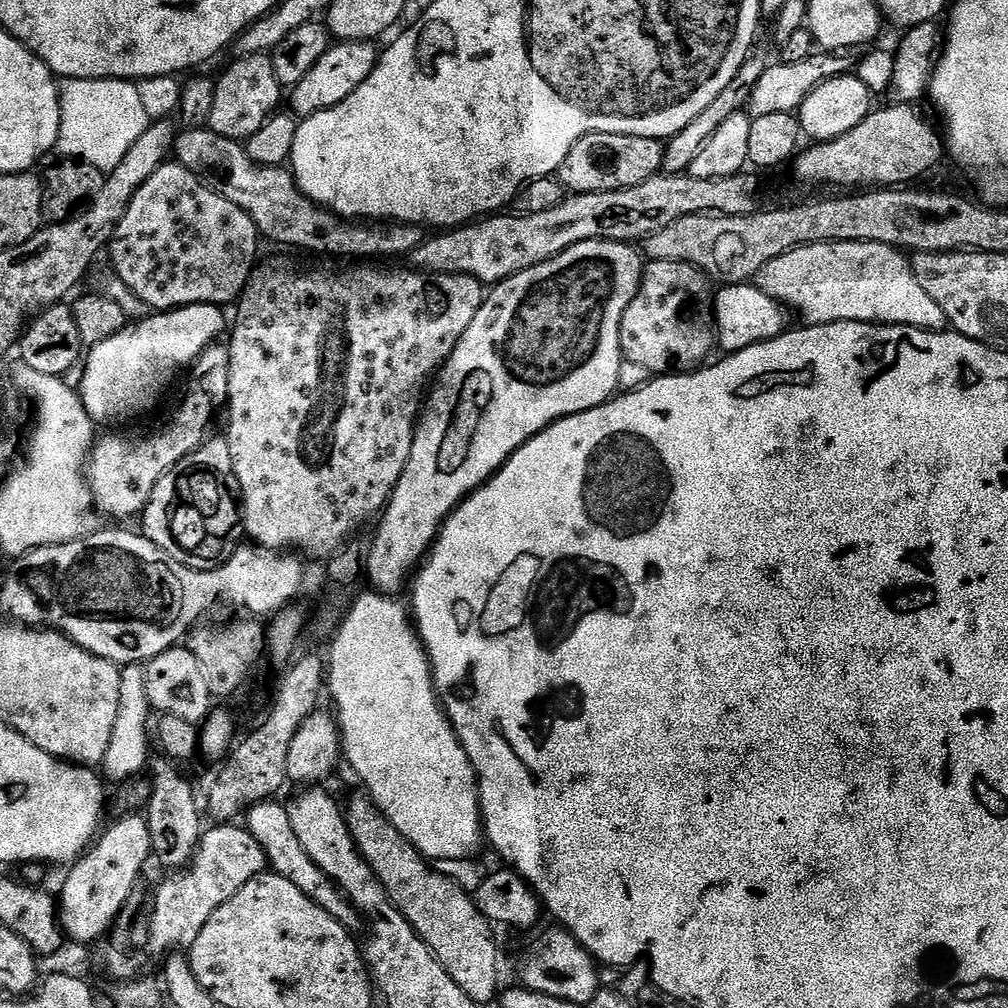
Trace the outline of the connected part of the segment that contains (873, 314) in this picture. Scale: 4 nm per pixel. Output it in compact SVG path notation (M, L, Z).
M859 240L795 248L774 258L774 262L766 262L766 266L758 270L754 283L785 309L796 311L805 325L834 322L905 324L926 332L949 327L942 306L938 306L938 302L922 290L918 278L914 278L909 257L901 249L878 242Z

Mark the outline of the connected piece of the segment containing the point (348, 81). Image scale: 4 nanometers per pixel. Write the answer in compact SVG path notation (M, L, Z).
M372 42L333 43L328 52L318 58L318 66L314 66L314 70L310 70L310 74L306 74L306 78L302 78L302 82L298 82L298 86L291 89L291 115L297 118L313 116L350 98L350 94L354 94L354 90L358 90L358 86L362 86L362 82L366 82L366 78L370 78L370 74L376 69L376 47Z

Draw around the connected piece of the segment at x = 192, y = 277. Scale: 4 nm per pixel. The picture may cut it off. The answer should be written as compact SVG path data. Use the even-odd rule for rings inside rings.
M165 162L134 194L126 214L112 231L106 245L106 256L112 259L116 276L152 310L185 308L191 304L232 306L244 295L257 267L256 243L262 237L254 222L234 202L226 202L222 194L210 190L199 176L181 164Z

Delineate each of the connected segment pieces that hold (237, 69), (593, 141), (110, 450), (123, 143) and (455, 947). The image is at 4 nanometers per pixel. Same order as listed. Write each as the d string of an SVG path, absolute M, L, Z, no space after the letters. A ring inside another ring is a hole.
M261 54L259 56L241 56L233 59L233 64L221 74L220 80L215 81L214 107L210 110L210 122L208 127L214 134L231 140L247 141L248 137L258 134L266 121L272 119L276 108L280 104L282 89L278 78L274 78L274 66L271 55Z
M590 134L582 138L566 154L558 179L572 194L613 192L638 186L657 175L664 166L664 144L654 138L642 138L630 134Z
M220 342L210 345L197 357L187 376L185 396L169 414L168 424L162 425L160 432L132 432L129 436L101 435L93 443L88 453L88 463L84 466L84 478L90 503L101 517L113 516L116 522L124 522L127 516L139 517L160 479L209 439L216 404L224 406L228 402L227 347Z
M65 80L59 81L60 89L60 125L55 151L61 152L61 157L70 160L80 160L84 164L94 166L105 174L115 170L118 162L126 158L130 146L146 134L149 118L146 106L142 106L139 87L131 80Z
M361 798L354 801L346 808L346 819L348 829L356 839L356 847L380 879L393 906L407 918L434 953L436 961L478 1006L493 1001L500 988L496 944L492 940L491 925L478 911L473 897L450 877L430 866L420 851L393 824L388 823L371 800Z

